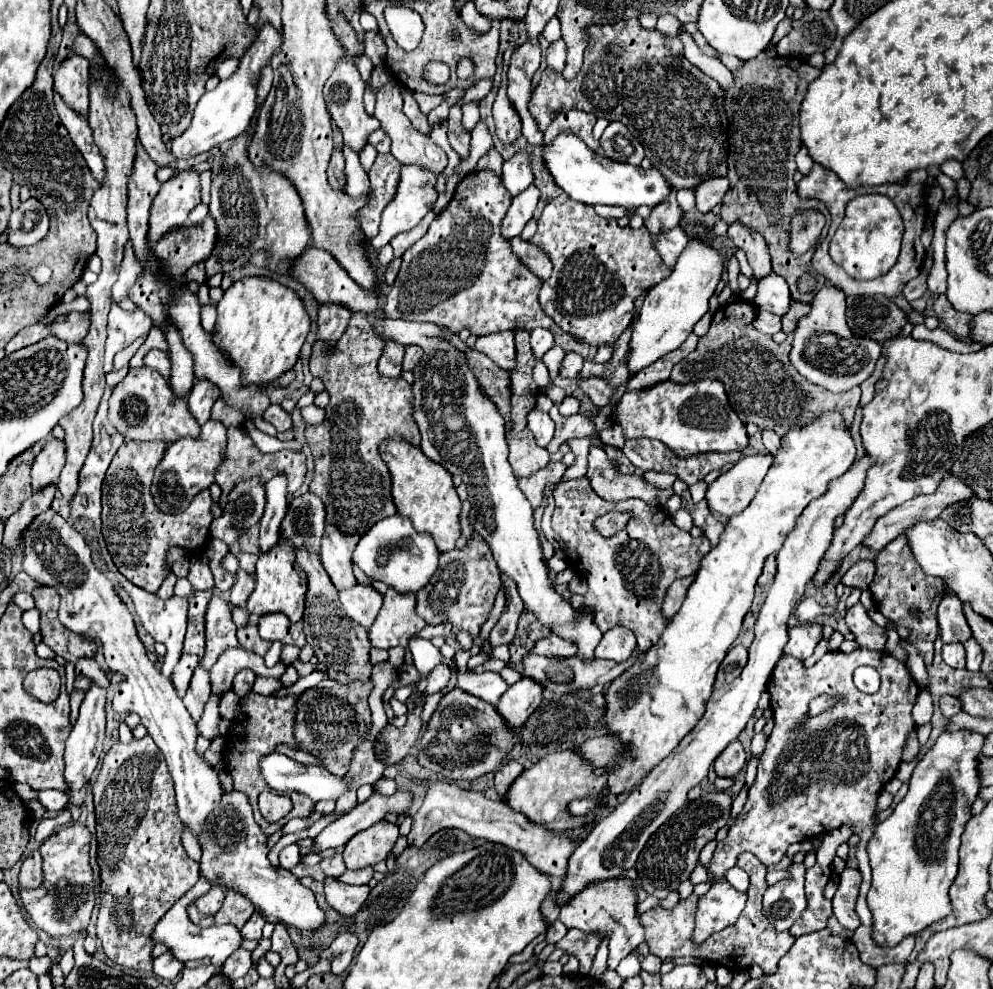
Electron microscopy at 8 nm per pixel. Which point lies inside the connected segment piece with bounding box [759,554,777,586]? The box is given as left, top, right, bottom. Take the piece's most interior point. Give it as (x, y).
(769, 569)

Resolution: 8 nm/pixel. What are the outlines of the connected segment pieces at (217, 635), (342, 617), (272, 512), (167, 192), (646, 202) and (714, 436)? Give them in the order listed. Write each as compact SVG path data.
M213 594L209 608L207 608L207 648L205 656L201 658L203 668L211 668L217 662L217 656L225 652L227 648L237 646L237 636L235 636L235 624L231 620L231 606L221 594Z
M303 548L295 550L295 554L297 554L299 566L309 576L307 606L305 606L305 614L303 614L307 642L313 644L319 660L321 660L321 652L323 652L325 660L331 664L331 668L327 668L329 678L333 678L337 682L351 682L351 680L363 680L365 682L365 680L369 680L369 676L371 676L371 664L369 664L371 642L369 642L367 630L363 626L359 626L357 622L351 622L351 618L341 608L341 602L339 602L339 596L337 596L339 592L333 586L325 568L321 566L319 556L309 552L309 550L303 550Z
M277 474L271 478L271 482L265 484L267 490L267 508L261 518L261 534L259 534L259 548L261 552L267 552L271 546L275 546L279 538L279 524L287 512L287 478L283 474Z
M193 168L181 170L169 182L165 182L155 196L149 222L149 246L171 228L187 224L187 214L201 202L199 172Z
M559 134L549 146L545 146L543 158L547 162L549 172L553 174L557 186L565 190L573 200L583 204L609 204L609 206L623 206L623 208L639 208L639 206L657 206L671 194L673 186L655 170L643 170L641 166L631 166L627 162L615 162L607 156L599 156L597 152L589 150L583 140L575 134Z
M671 380L657 382L649 390L625 392L611 414L613 422L623 428L627 440L631 438L657 438L667 444L679 458L703 452L735 452L747 448L747 430L739 416L731 410L723 382L697 380L679 384Z

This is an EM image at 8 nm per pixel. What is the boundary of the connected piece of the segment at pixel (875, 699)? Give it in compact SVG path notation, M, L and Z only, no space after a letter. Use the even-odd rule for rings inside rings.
M859 648L851 654L841 650L827 652L813 668L805 668L801 660L783 654L769 680L767 692L771 694L775 728L761 754L757 778L749 790L747 804L741 814L733 818L727 838L717 844L709 862L713 880L709 892L699 898L691 938L693 946L701 946L711 934L731 926L743 912L747 894L735 890L725 880L725 872L733 868L735 858L741 852L751 850L767 868L773 868L781 862L789 844L811 840L813 836L827 834L841 826L851 826L851 830L859 836L857 860L863 876L855 908L861 918L861 926L855 930L851 942L857 946L861 960L873 968L907 962L915 948L915 936L905 938L899 946L875 946L873 916L867 908L867 892L871 888L867 844L875 832L879 792L895 776L907 734L915 728L911 710L919 694L917 682L911 678L905 664L895 660L891 654ZM863 664L873 666L881 676L881 688L876 693L865 694L853 684L853 670ZM813 684L817 696L823 692L837 694L845 698L845 704L837 704L825 714L809 716Z

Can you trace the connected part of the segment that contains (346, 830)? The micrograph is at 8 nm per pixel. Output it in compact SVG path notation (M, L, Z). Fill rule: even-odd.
M397 790L393 796L371 794L371 798L363 804L357 804L355 810L337 818L315 838L315 852L327 848L345 846L357 832L369 828L375 822L381 822L387 814L405 814L413 804L413 794L405 790Z

